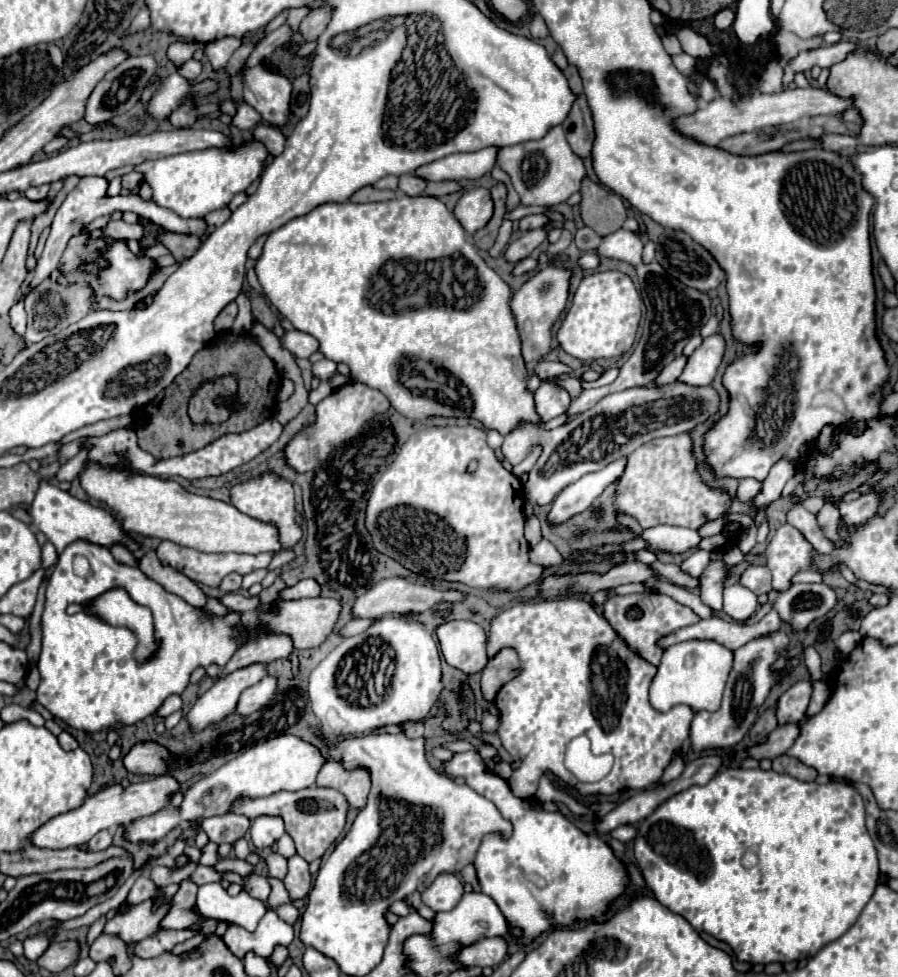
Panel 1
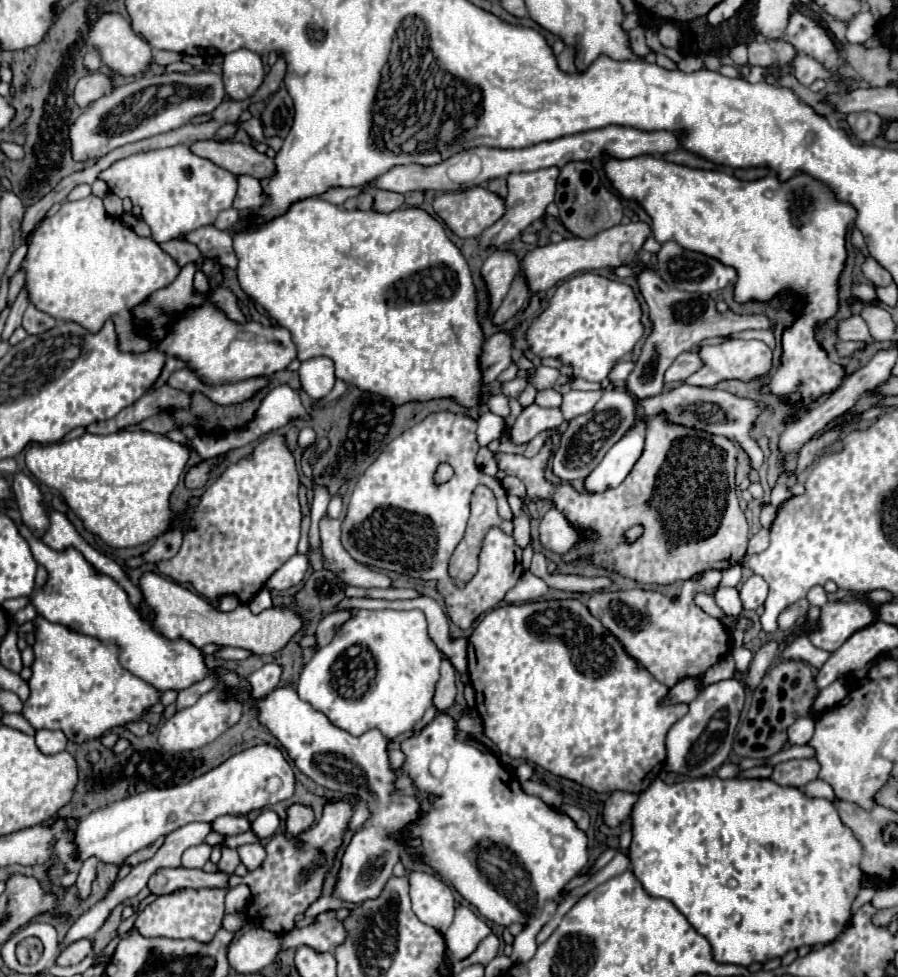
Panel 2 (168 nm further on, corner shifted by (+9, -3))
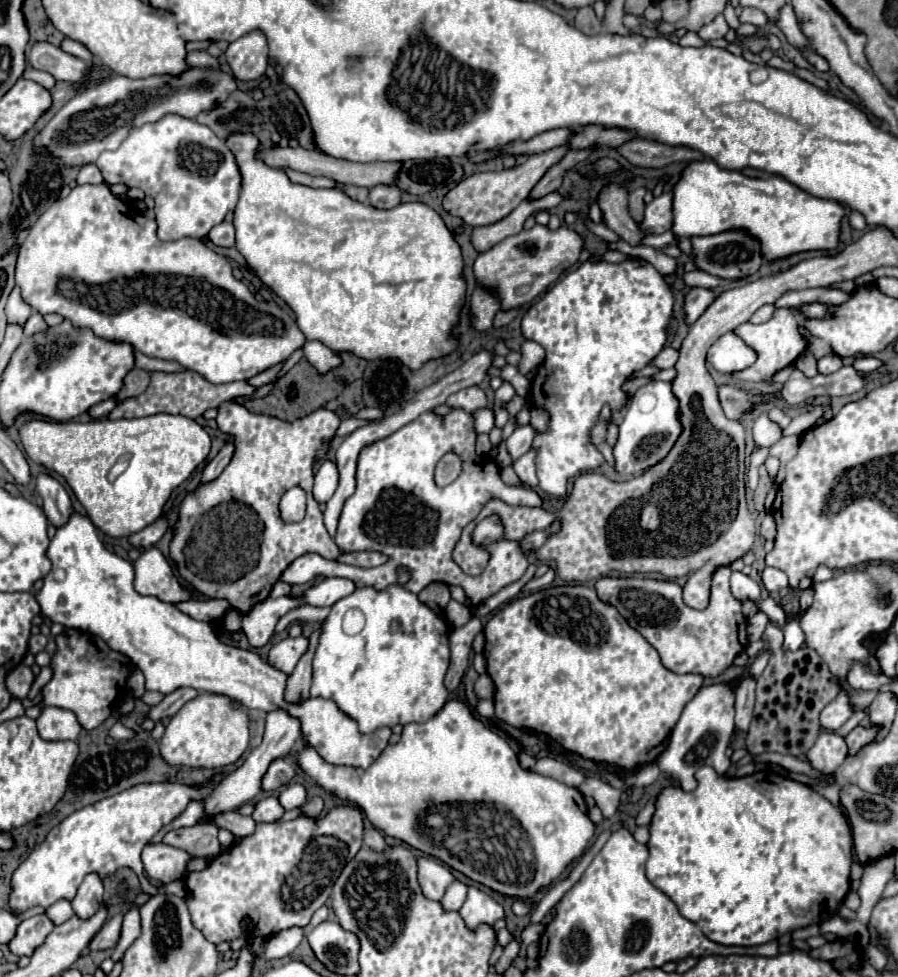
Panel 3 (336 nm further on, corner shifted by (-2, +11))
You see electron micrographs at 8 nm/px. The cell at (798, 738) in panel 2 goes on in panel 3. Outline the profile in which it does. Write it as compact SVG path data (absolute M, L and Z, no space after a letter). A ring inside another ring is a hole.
M841 689L839 695L837 695L837 699L823 709L823 713L821 713L821 725L827 731L837 731L853 713L855 713L855 707L851 705L847 689Z

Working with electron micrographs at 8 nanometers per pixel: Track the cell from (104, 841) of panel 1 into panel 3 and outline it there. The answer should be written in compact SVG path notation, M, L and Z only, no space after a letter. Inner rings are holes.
M91 873L81 883L81 889L77 891L77 897L71 901L73 911L79 919L89 919L97 913L97 909L103 905L103 883L101 879Z

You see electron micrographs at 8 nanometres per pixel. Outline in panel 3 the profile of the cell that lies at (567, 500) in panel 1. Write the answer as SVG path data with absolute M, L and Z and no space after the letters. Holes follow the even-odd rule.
M653 381L637 389L627 415L619 425L619 439L613 449L613 455L617 461L615 469L627 475L633 475L633 473L639 475L647 471L673 449L681 431L683 431L681 411L679 411L679 401L671 389L671 381Z

